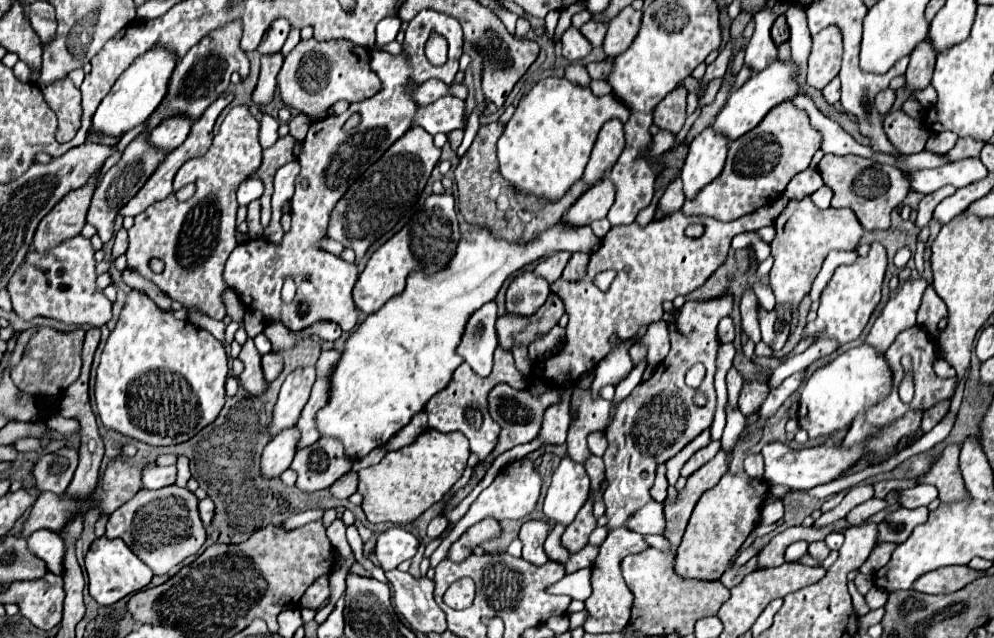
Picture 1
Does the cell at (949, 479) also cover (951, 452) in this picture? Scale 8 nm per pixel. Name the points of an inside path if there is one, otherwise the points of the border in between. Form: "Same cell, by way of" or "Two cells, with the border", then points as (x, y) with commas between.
Same cell, by way of (948, 479)

